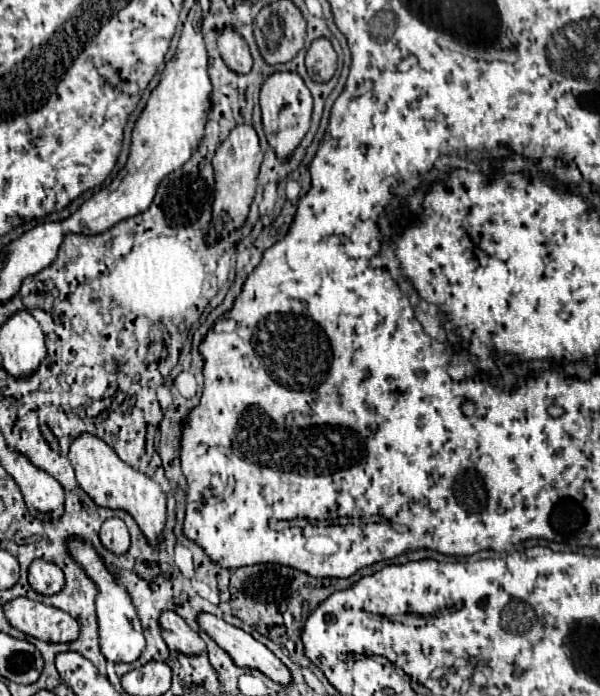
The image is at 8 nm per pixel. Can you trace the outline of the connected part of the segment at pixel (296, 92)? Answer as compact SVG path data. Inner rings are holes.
M277 72L269 76L261 88L261 112L263 112L263 130L267 136L269 146L273 148L275 156L281 162L291 160L293 150L301 144L309 130L311 122L311 110L313 110L313 100L303 84L301 76L295 72Z

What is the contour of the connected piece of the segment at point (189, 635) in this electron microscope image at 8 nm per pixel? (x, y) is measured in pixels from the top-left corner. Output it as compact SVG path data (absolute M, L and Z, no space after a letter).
M163 610L159 616L161 636L169 650L183 652L183 654L201 654L205 650L205 642L201 636L189 628L189 624L173 610Z

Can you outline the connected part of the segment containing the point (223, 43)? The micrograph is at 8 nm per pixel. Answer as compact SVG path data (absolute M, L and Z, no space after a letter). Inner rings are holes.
M225 28L219 34L217 50L219 50L223 62L229 66L229 70L233 70L235 74L249 74L251 64L253 64L251 54L247 50L245 40L239 34L235 34L231 28Z

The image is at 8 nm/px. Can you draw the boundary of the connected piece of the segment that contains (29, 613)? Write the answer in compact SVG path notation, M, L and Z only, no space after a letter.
M15 598L3 606L5 616L13 628L43 642L73 642L79 636L79 624L67 612L33 602L29 598Z

